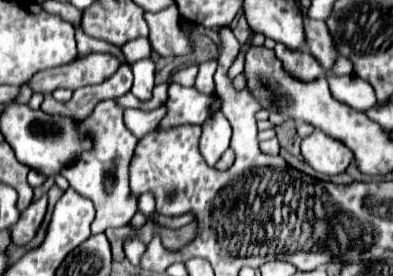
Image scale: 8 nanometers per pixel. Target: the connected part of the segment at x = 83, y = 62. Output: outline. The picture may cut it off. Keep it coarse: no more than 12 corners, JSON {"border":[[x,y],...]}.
{"border":[[90,54],[36,72],[34,94],[100,84],[118,70],[114,54]]}

